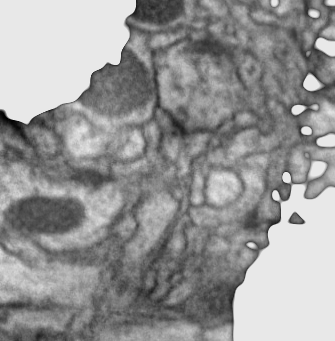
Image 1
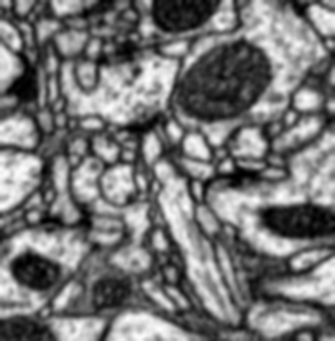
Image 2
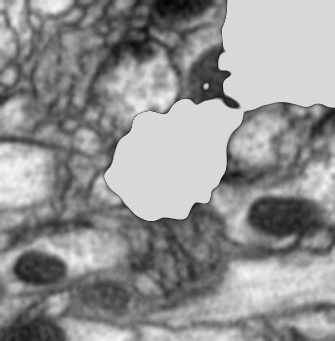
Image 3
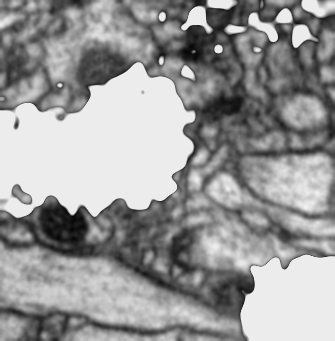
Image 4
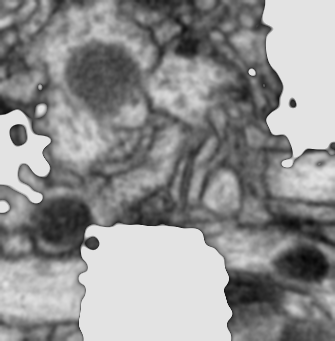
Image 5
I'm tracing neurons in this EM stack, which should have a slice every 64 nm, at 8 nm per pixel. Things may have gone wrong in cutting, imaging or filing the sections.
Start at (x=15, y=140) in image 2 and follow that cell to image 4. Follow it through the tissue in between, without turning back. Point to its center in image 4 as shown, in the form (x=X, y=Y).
(x=294, y=110)

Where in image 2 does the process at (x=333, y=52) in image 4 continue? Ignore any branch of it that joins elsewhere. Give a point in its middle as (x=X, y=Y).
(x=8, y=33)

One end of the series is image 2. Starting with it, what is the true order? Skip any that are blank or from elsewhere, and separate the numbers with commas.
2, 1, 3, 5, 4

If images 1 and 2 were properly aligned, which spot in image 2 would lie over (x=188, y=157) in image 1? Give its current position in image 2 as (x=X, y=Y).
(x=144, y=153)

